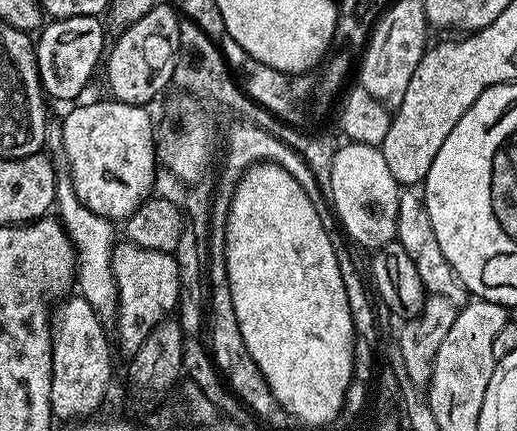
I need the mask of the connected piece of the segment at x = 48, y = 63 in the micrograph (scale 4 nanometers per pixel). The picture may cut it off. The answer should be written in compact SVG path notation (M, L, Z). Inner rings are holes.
M77 16L76 18L64 18L63 20L51 19L37 33L36 55L38 57L38 81L42 84L42 91L51 101L74 100L77 101L82 91L90 84L94 71L99 71L104 60L104 49L107 47L106 32L102 29L103 21L96 16Z

